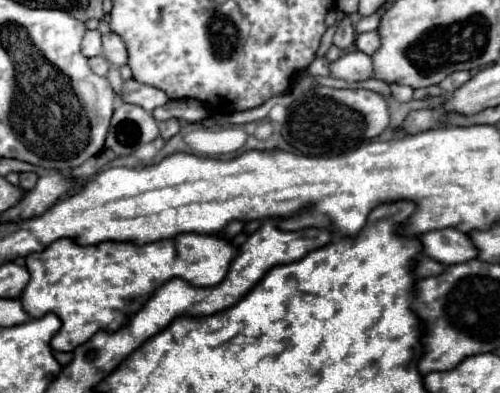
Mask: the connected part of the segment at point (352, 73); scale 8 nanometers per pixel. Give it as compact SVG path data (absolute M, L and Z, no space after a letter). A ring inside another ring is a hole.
M347 51L343 57L329 65L329 77L343 81L363 81L373 77L371 57L361 51Z

